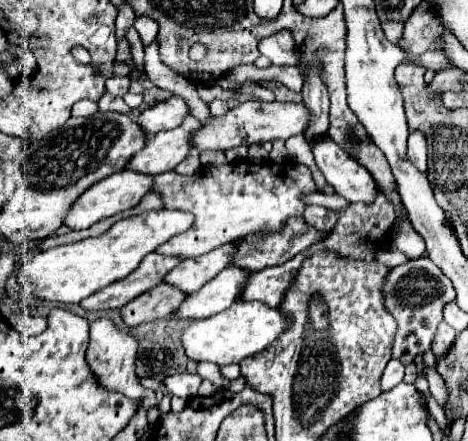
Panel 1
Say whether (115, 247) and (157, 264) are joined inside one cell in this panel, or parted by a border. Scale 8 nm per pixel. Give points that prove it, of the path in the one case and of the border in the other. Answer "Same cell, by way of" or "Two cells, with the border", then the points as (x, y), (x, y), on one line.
Two cells, with the border (107, 287), (110, 286), (110, 283), (125, 279), (126, 275), (129, 275), (138, 267), (140, 261), (146, 255), (155, 252)

